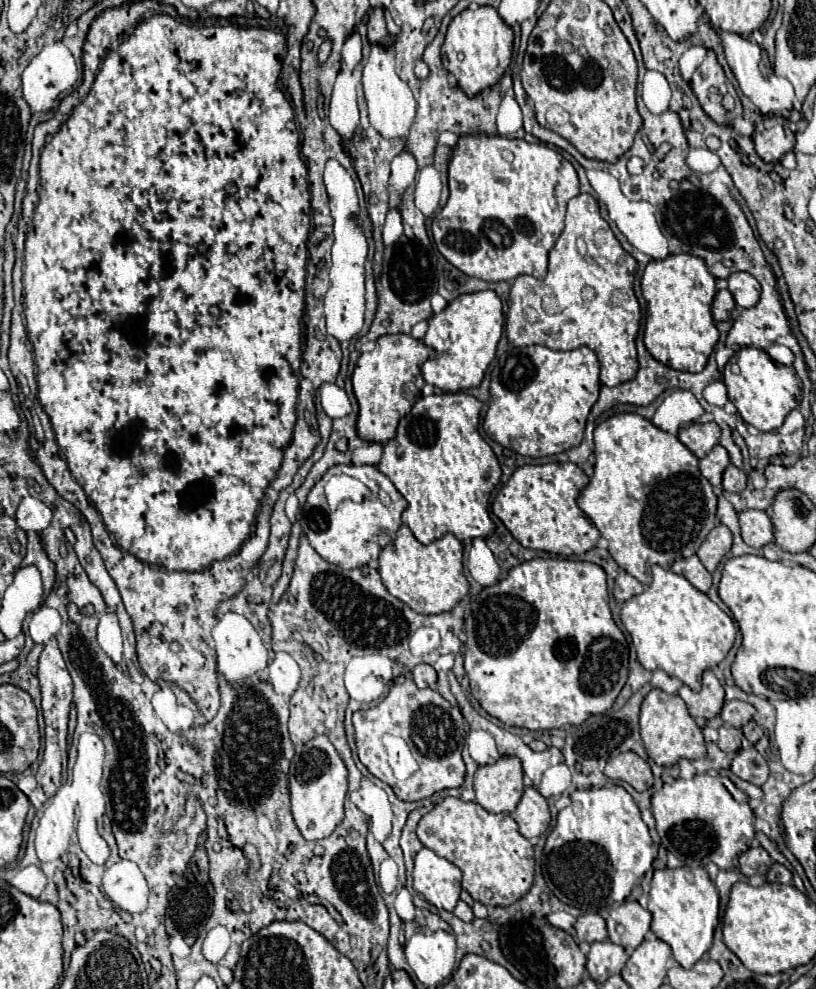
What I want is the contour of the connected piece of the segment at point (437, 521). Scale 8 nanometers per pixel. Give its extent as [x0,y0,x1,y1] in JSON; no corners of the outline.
[378,392,502,544]

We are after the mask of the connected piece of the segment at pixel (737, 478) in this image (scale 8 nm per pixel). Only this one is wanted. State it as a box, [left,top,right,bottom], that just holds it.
[724,464,748,492]

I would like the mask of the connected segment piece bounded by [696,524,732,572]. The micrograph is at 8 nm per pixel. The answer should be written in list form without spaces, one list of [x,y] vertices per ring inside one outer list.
[[[718,524],[702,542],[702,546],[698,548],[698,558],[700,562],[706,566],[708,572],[714,572],[716,566],[720,564],[720,560],[730,552],[732,548],[732,532],[724,526]]]

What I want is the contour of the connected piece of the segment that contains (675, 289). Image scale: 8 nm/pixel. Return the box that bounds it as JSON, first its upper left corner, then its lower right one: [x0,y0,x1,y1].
[642,254,718,370]

